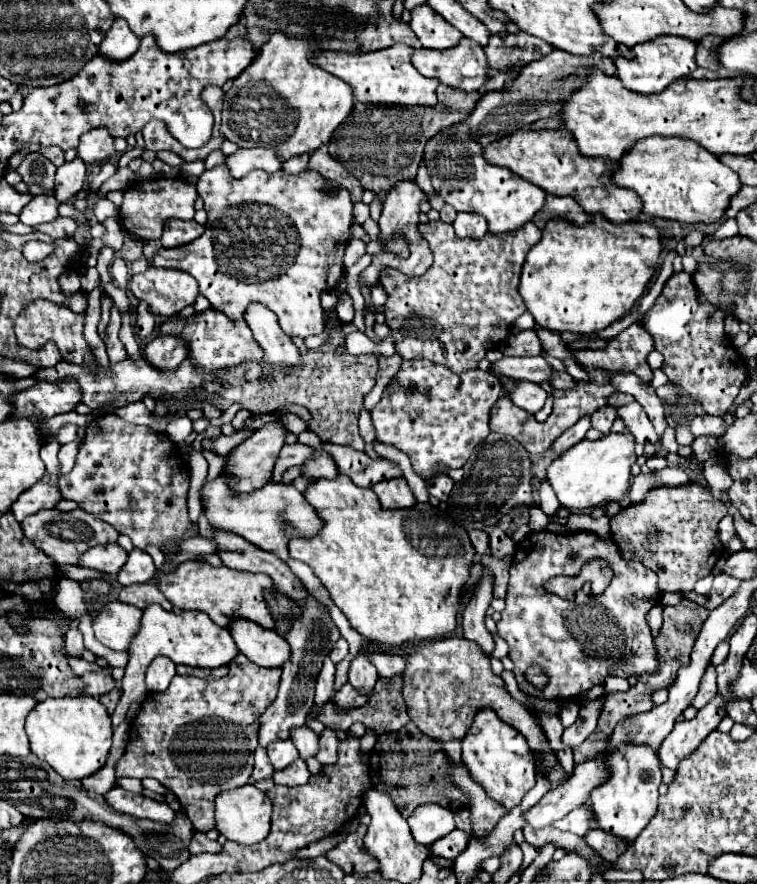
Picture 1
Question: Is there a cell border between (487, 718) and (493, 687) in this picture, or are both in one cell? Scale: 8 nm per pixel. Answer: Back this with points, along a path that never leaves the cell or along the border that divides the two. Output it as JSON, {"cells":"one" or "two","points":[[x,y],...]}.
{"cells":"two","points":[[462,742],[469,727],[473,724],[475,715],[485,707],[493,709],[499,716],[499,719],[505,721],[506,724],[512,725],[523,735]]}

